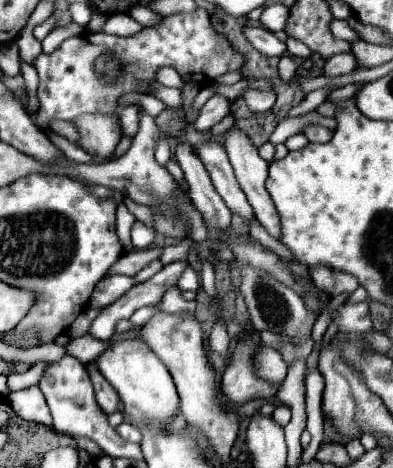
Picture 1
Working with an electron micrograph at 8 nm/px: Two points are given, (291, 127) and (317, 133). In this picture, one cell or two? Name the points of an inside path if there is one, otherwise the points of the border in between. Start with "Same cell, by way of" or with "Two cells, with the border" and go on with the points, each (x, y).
Two cells, with the border (303, 133), (305, 131), (305, 128), (311, 124), (323, 125), (324, 127), (331, 129), (333, 132)

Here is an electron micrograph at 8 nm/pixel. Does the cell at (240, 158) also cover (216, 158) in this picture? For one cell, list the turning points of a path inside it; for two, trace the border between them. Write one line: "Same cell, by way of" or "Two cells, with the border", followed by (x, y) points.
Two cells, with the border (223, 145), (232, 164), (234, 175), (244, 195), (246, 195), (248, 203), (250, 203), (255, 211), (254, 221)

